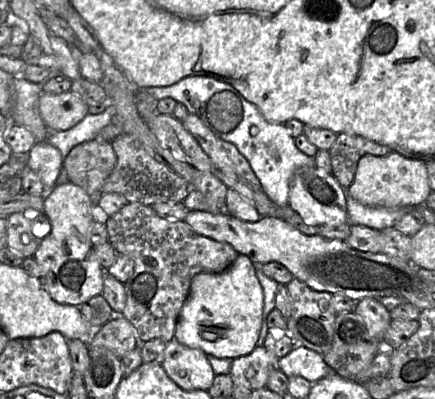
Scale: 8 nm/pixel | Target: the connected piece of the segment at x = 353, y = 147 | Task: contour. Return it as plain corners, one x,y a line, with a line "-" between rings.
340,133
328,150
332,164
332,175
343,188
352,184
357,164
366,155
385,156
392,152
382,145
355,134

